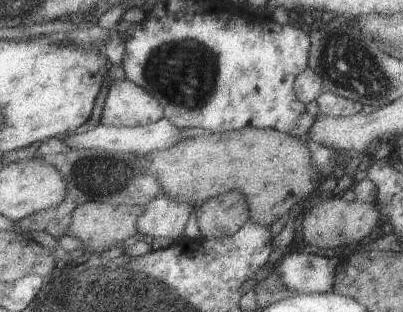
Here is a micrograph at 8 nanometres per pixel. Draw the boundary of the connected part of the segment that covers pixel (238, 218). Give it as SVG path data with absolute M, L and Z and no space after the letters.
M228 191L205 200L202 205L195 208L197 227L201 238L218 239L234 234L246 221L249 220L249 208L242 192Z

